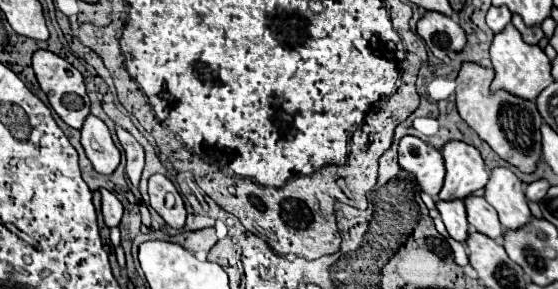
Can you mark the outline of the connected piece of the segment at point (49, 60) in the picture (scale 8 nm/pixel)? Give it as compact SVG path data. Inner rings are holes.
M37 50L33 54L33 70L35 70L37 82L39 82L41 90L47 94L53 110L63 118L65 124L79 130L85 116L89 114L89 96L85 92L81 72L73 64L69 64L63 56L59 56L59 54L51 52L51 50Z

